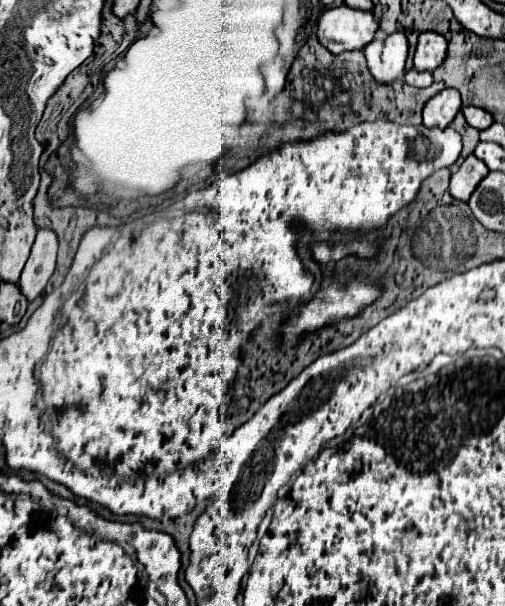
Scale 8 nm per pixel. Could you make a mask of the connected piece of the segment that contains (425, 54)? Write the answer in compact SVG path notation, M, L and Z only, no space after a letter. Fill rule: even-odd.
M421 33L419 45L415 51L415 69L417 71L435 71L447 55L447 41L437 33Z

